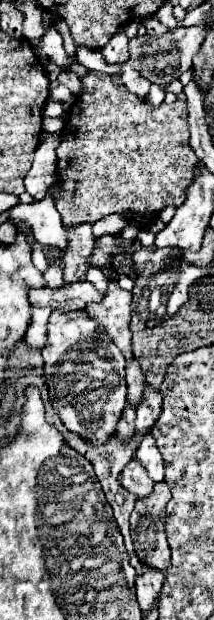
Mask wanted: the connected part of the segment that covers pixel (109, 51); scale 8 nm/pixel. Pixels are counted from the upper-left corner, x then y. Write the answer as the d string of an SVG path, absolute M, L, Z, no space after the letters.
M122 28L112 37L108 44L101 49L101 53L109 64L126 62L129 58L128 37Z

